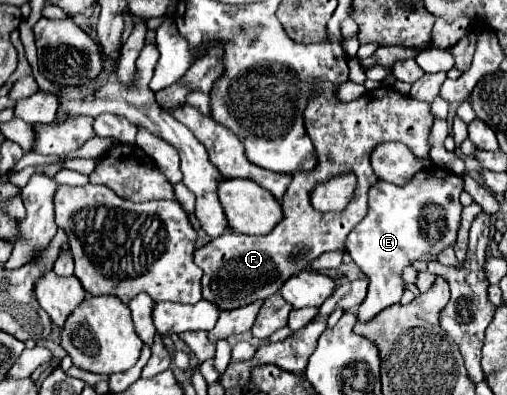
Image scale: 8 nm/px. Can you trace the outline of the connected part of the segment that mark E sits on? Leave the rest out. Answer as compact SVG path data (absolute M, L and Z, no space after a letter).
M430 166L420 172L416 172L408 184L396 186L378 180L368 190L368 214L364 220L348 234L346 240L346 252L352 256L352 260L358 264L358 268L368 276L368 296L358 308L358 320L370 322L374 316L378 316L384 308L400 302L404 282L400 278L400 272L412 262L412 260L434 260L438 252L442 252L448 244L456 240L458 224L460 224L460 212L462 204L458 200L462 192L462 178L452 174L446 168Z

